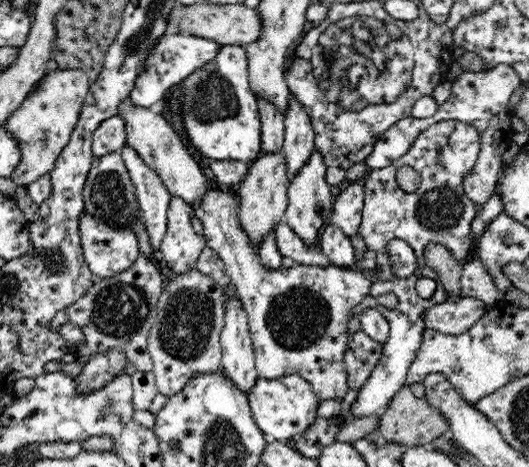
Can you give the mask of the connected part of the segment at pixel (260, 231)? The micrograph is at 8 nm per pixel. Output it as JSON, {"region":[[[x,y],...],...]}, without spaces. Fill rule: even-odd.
{"region":[[[277,151],[276,153],[262,152],[257,157],[257,160],[254,160],[249,165],[247,174],[241,180],[241,186],[239,186],[239,210],[237,210],[237,217],[239,217],[241,227],[249,235],[251,245],[257,247],[258,252],[258,244],[262,241],[262,238],[273,231],[277,224],[283,222],[283,216],[286,214],[286,208],[288,207],[288,184],[290,180],[289,176],[287,176],[287,159],[285,159],[283,151]]]}

